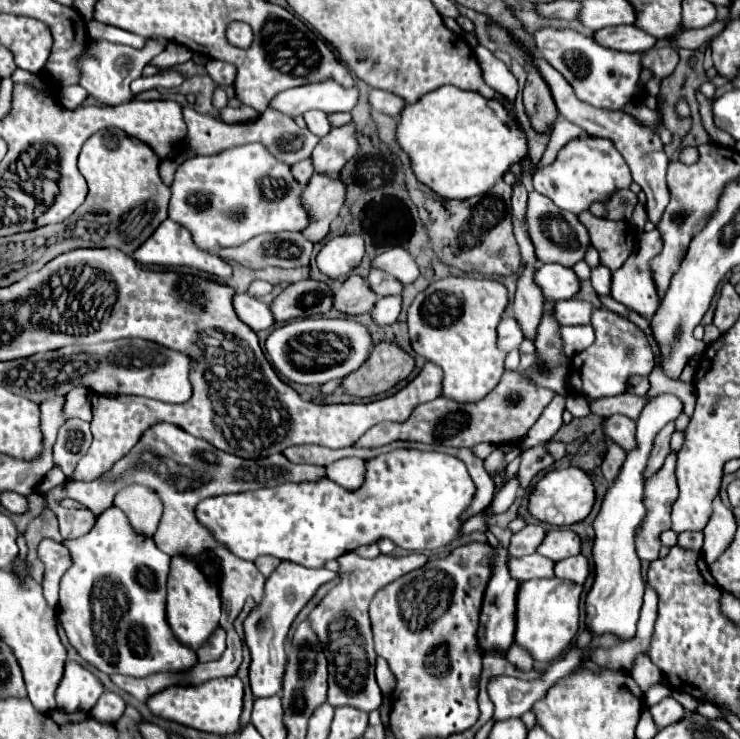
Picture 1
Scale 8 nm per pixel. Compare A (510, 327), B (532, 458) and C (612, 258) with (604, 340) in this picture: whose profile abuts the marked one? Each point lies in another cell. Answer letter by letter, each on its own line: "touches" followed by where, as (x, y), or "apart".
A: apart
B: apart
C: apart

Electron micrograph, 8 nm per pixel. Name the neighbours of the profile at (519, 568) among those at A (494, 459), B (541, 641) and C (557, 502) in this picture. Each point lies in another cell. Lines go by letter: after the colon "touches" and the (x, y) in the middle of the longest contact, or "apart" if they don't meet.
A: apart
B: touches (536, 578)
C: apart

